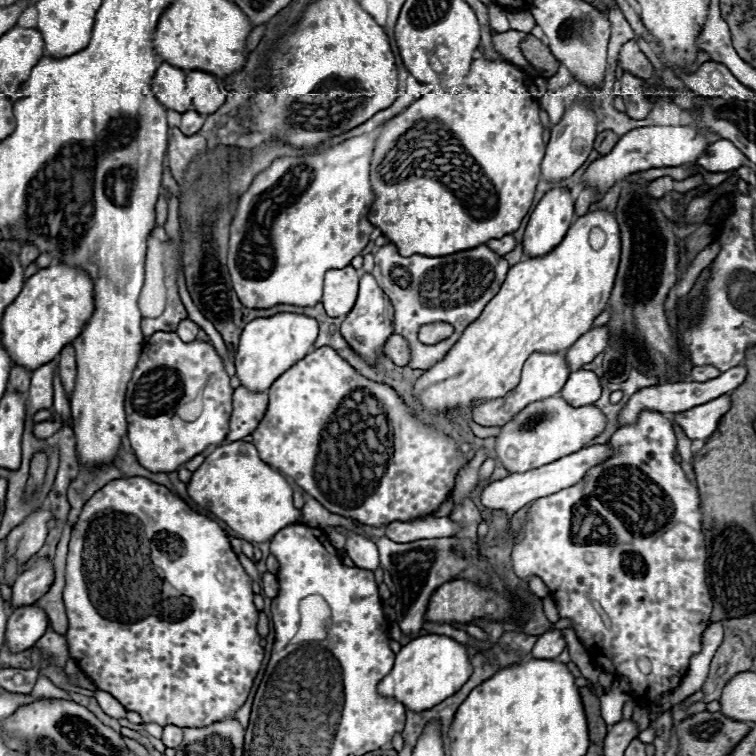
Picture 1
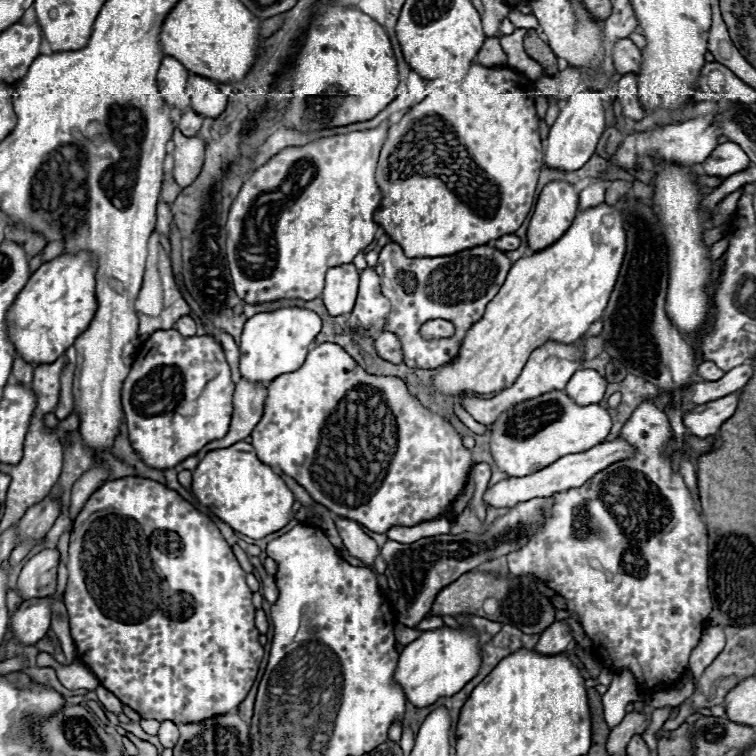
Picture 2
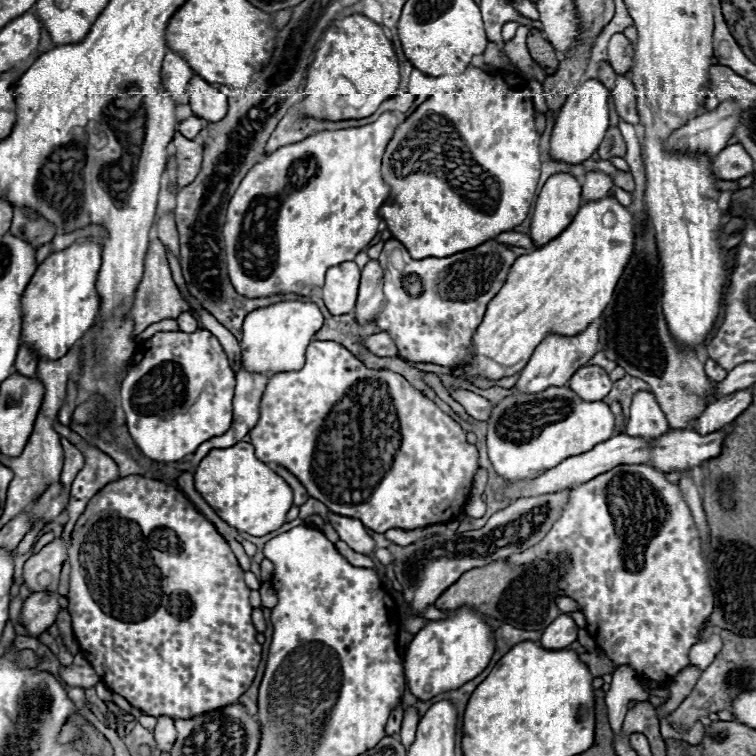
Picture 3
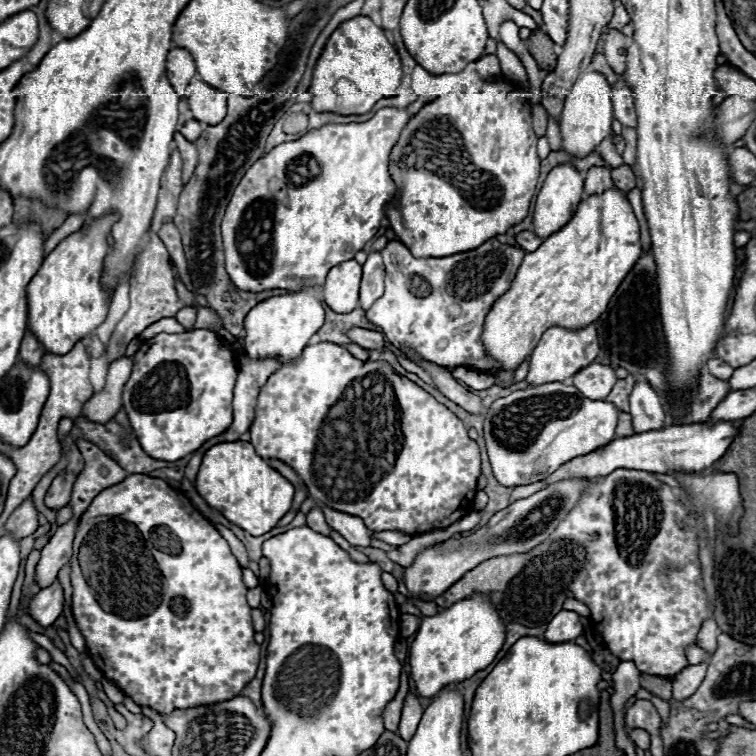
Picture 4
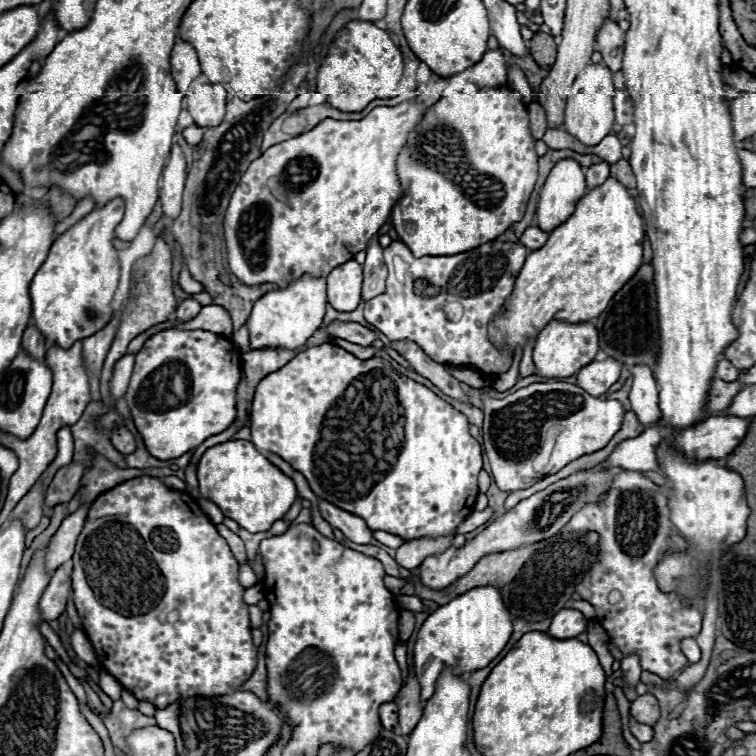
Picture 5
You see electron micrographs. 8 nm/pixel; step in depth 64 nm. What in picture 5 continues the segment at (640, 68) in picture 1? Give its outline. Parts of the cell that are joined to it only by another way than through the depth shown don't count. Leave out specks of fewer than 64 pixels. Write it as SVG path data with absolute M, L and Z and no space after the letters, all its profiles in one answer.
M606 18L596 34L596 50L602 54L604 64L616 72L622 68L622 52L624 52L624 32L616 22Z

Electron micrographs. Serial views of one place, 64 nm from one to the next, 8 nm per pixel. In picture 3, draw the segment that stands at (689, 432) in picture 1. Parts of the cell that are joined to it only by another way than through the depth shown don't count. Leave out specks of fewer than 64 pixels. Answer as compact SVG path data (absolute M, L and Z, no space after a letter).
M738 390L726 394L716 402L712 402L712 406L708 406L708 410L704 410L704 414L696 422L692 422L692 428L696 428L696 432L700 434L716 432L734 422L742 412L750 408L750 404L752 404L752 390Z

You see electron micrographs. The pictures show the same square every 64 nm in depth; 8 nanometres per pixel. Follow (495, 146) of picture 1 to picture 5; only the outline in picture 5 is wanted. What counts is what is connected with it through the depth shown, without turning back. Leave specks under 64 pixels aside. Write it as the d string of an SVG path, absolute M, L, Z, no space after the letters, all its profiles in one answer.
M464 82L460 90L440 98L420 126L412 130L398 156L396 170L404 196L392 208L392 222L400 240L416 258L460 254L498 238L506 228L522 220L538 178L538 156L528 130L526 104L508 86L488 90Z

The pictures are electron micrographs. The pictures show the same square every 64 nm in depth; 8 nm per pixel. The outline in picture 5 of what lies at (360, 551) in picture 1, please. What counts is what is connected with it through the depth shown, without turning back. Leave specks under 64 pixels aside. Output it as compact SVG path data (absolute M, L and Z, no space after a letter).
M318 500L320 514L330 526L344 532L344 536L356 544L370 544L372 542L372 530L366 526L366 522L360 516L348 514L346 510L340 510L338 506L332 506L326 500Z

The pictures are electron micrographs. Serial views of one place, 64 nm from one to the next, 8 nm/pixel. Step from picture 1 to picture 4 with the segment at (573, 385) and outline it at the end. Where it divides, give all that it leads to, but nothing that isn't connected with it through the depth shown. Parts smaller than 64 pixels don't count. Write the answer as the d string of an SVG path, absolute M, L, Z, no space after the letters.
M592 362L574 374L574 386L584 392L586 398L602 400L616 384L616 370L608 364Z

